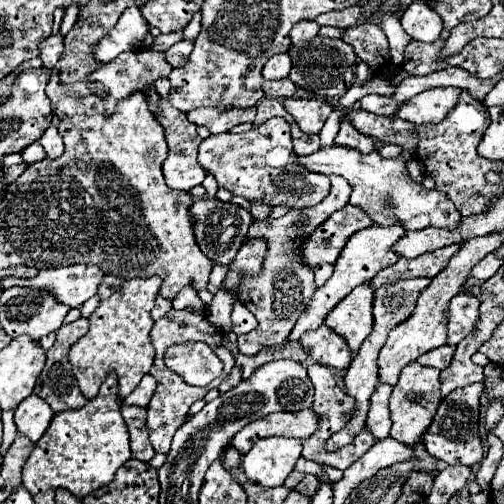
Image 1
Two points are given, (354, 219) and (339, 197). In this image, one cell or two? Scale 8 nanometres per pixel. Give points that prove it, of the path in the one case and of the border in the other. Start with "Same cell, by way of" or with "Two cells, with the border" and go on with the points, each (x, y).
Two cells, with the border (304, 243), (304, 240), (311, 237), (317, 230), (317, 227), (324, 223), (324, 220), (327, 220), (332, 214), (335, 214), (349, 204)

